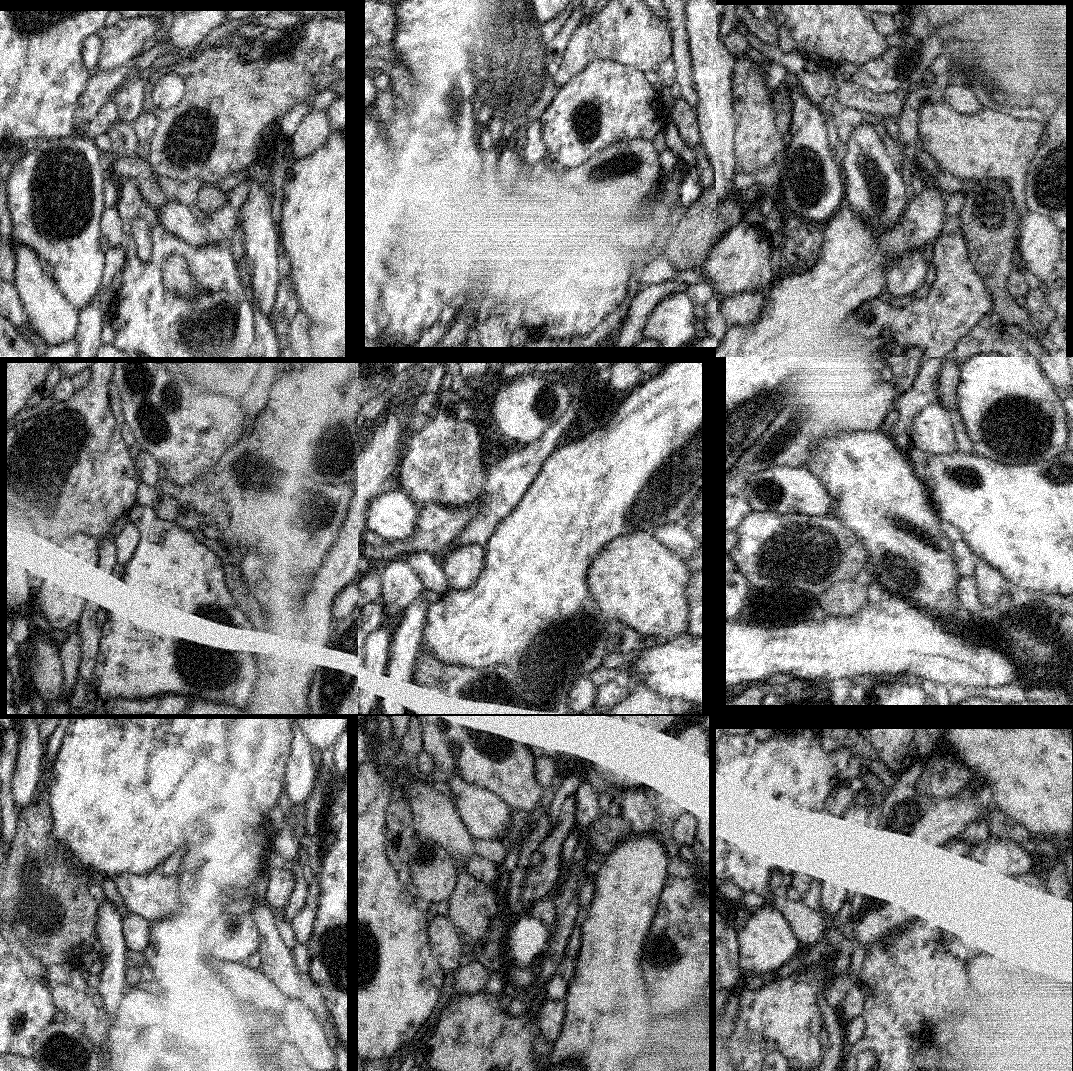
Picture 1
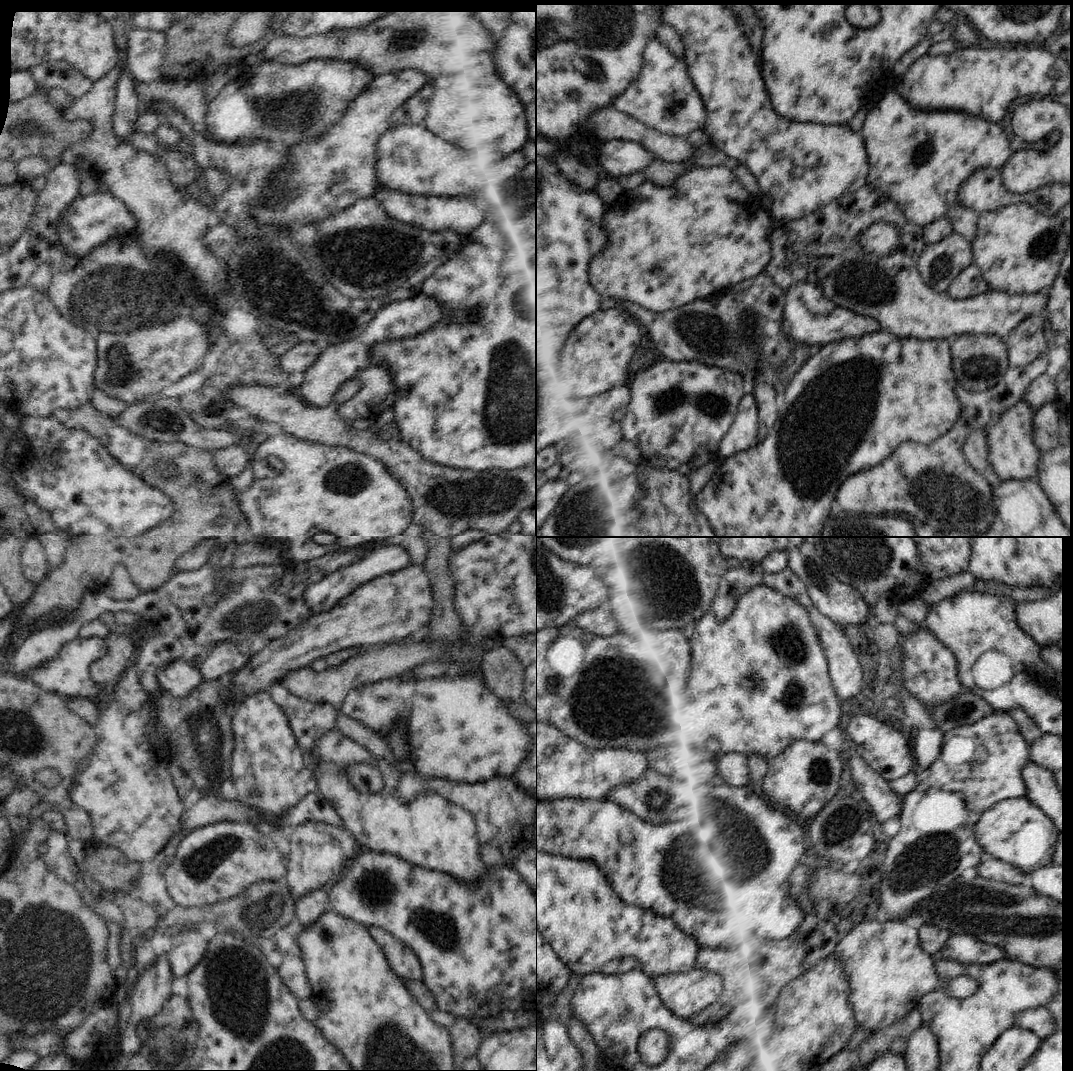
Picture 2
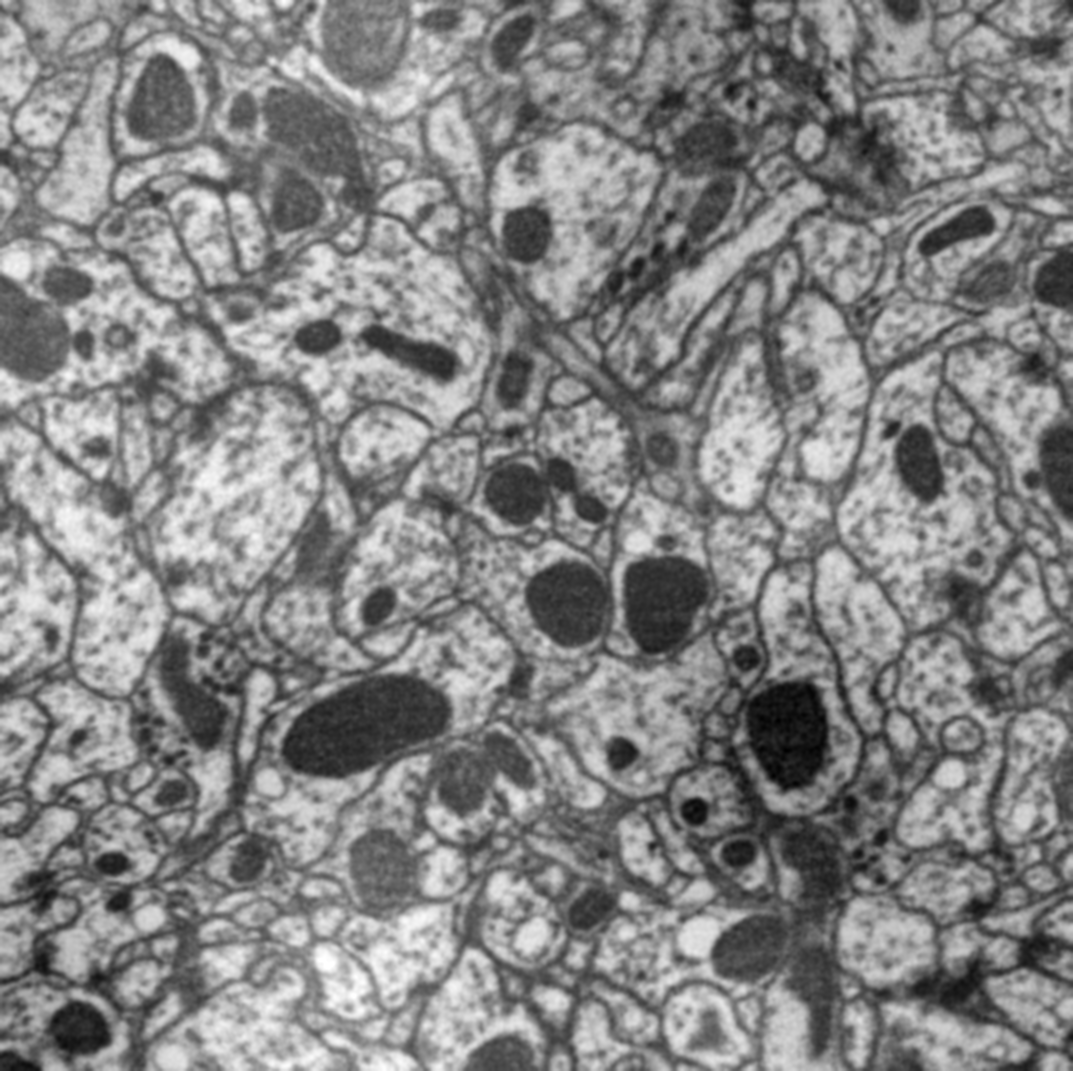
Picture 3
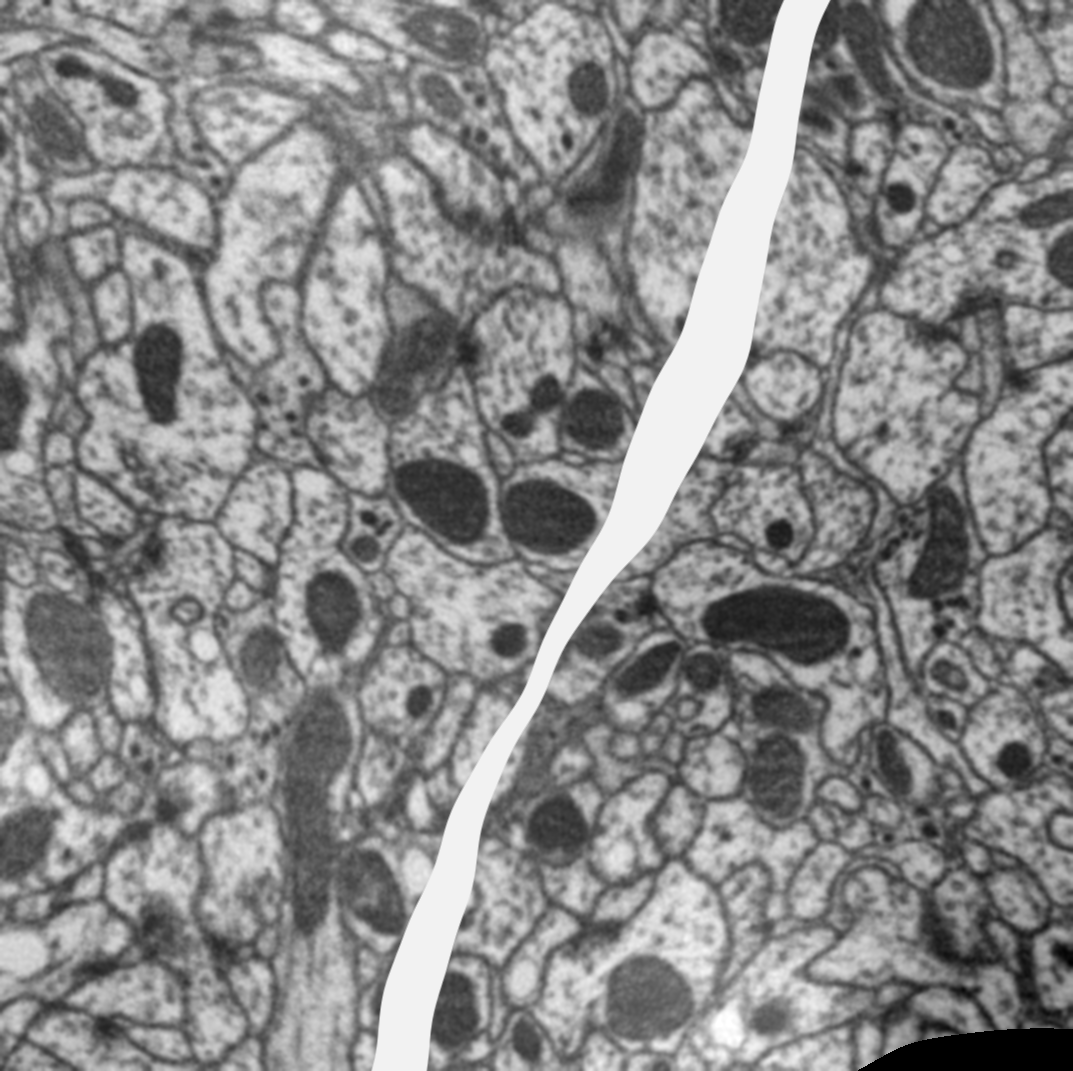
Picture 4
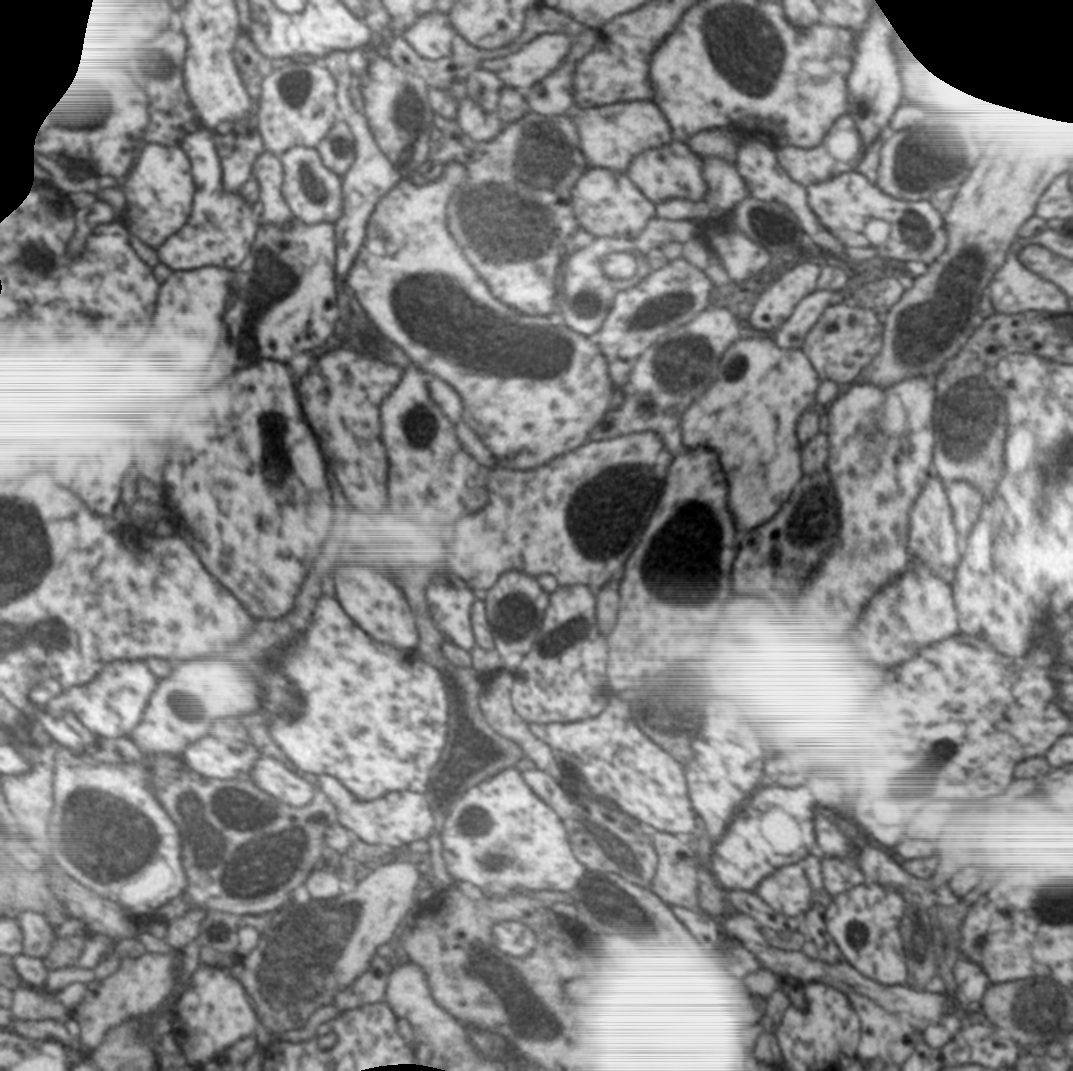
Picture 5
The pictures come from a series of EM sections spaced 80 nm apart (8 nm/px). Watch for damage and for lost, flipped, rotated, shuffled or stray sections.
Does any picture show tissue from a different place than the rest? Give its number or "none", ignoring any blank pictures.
1

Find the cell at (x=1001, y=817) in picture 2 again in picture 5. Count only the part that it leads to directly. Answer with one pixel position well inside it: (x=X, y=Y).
(x=935, y=155)

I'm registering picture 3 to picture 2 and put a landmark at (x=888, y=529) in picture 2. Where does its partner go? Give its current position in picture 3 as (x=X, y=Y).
(x=434, y=809)

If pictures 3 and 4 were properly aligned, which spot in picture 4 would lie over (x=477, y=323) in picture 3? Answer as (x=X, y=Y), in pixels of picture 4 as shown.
(x=631, y=200)

